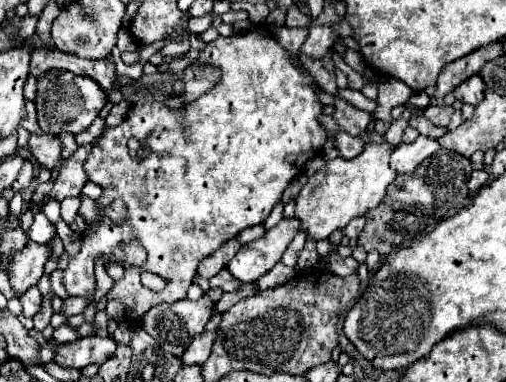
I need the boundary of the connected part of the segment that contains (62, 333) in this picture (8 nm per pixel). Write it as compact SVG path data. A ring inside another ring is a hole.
M62 325L62 327L54 329L52 338L59 343L69 343L75 341L78 338L78 335L75 329L70 329L70 327Z

